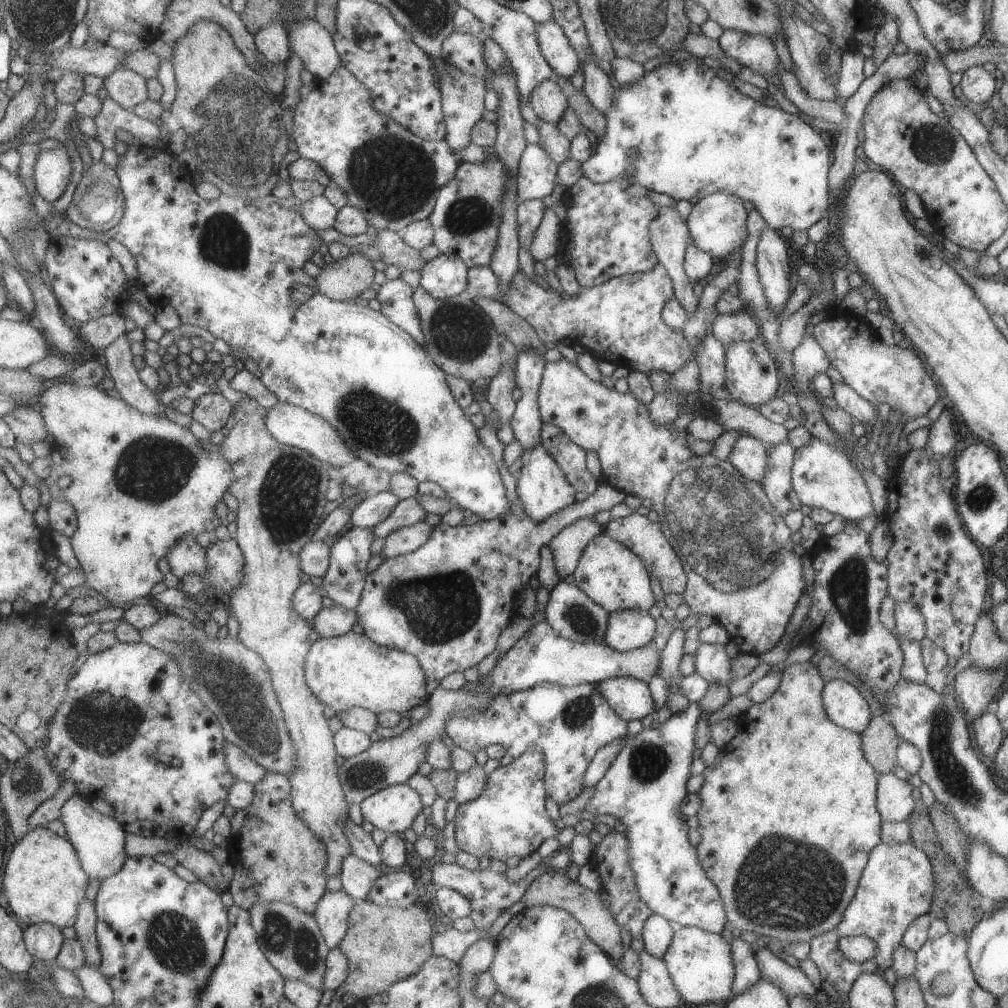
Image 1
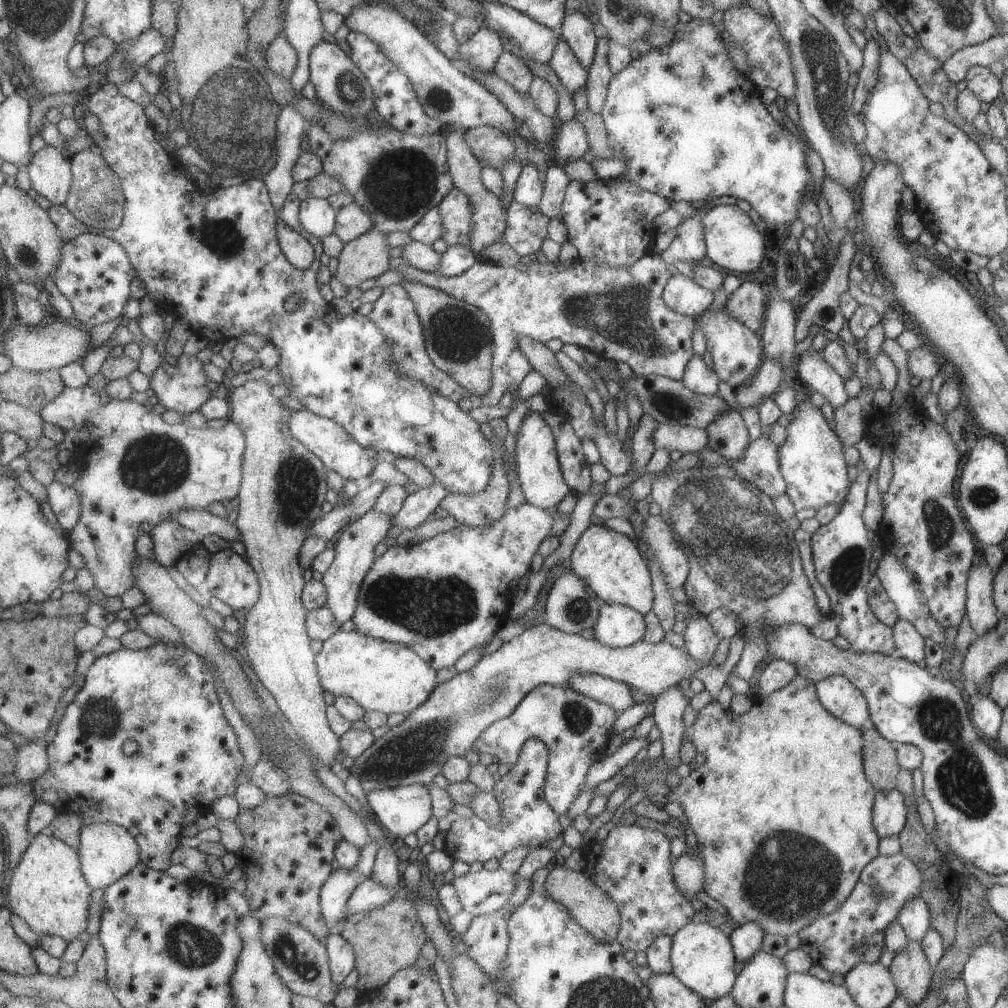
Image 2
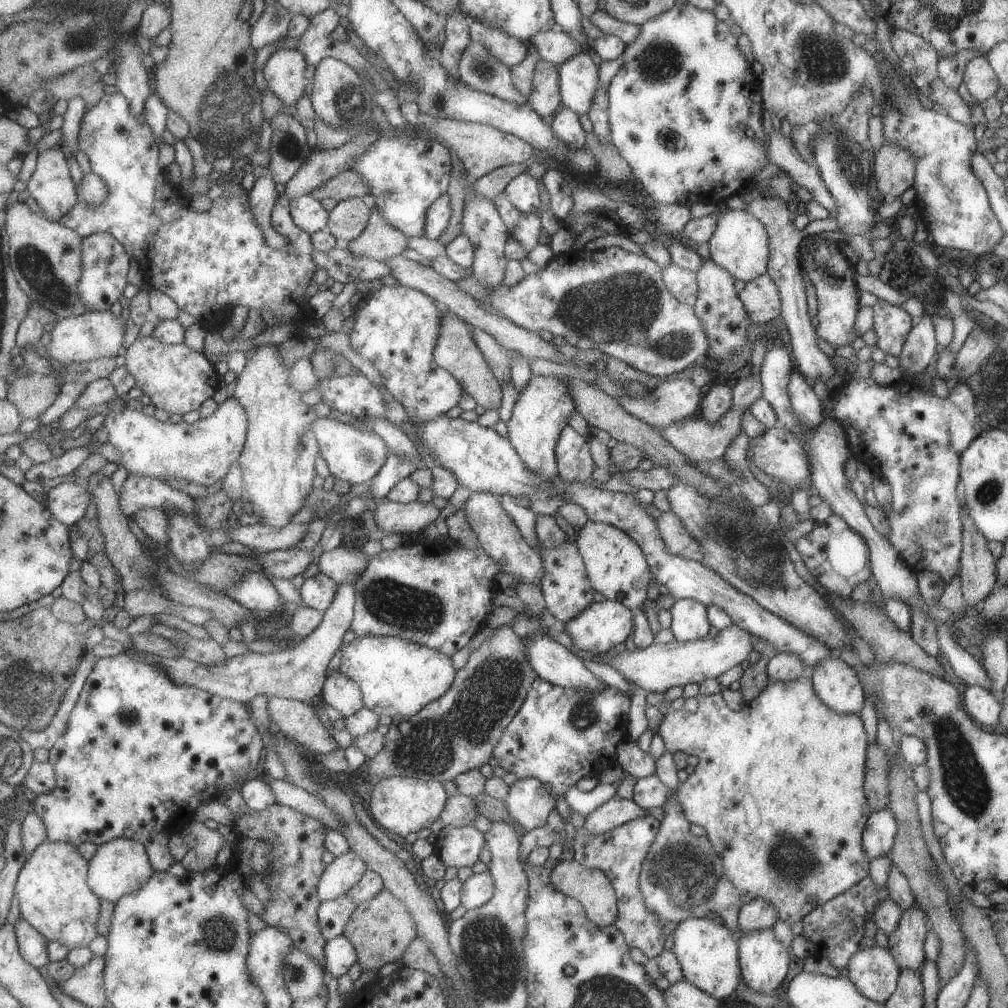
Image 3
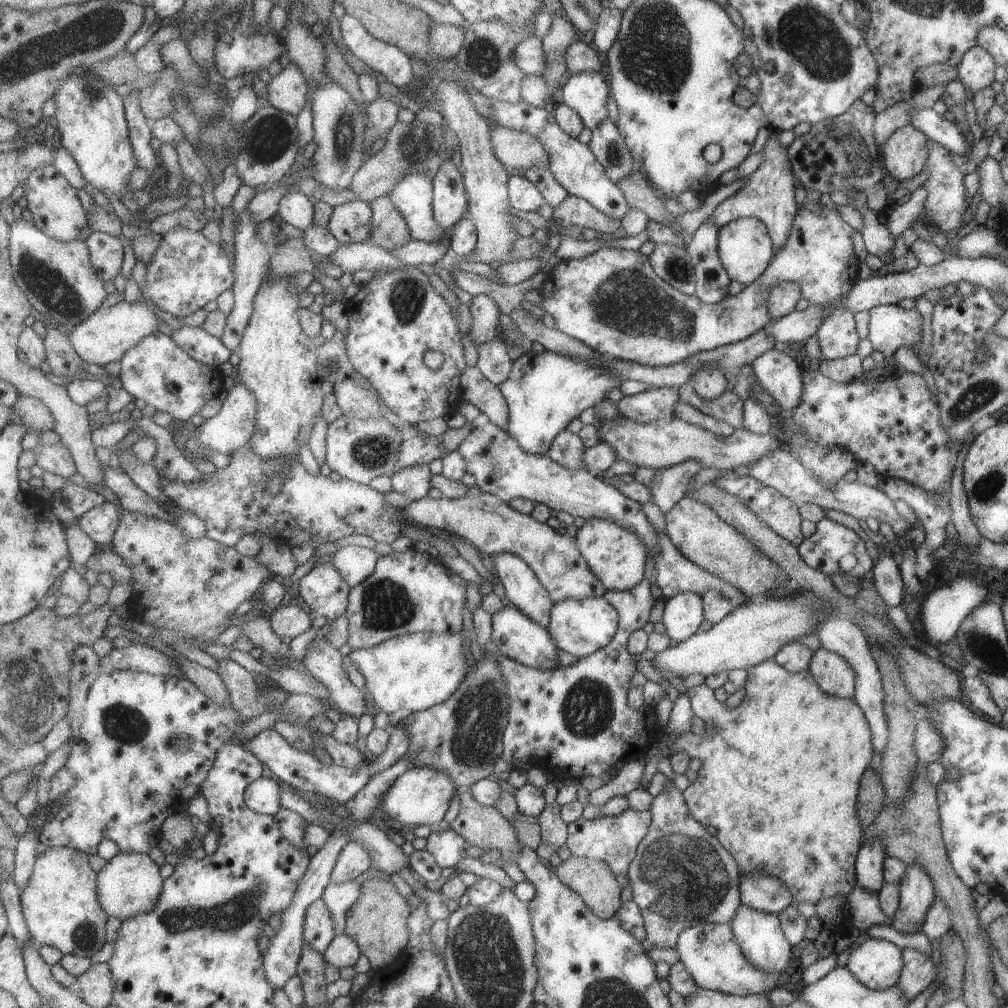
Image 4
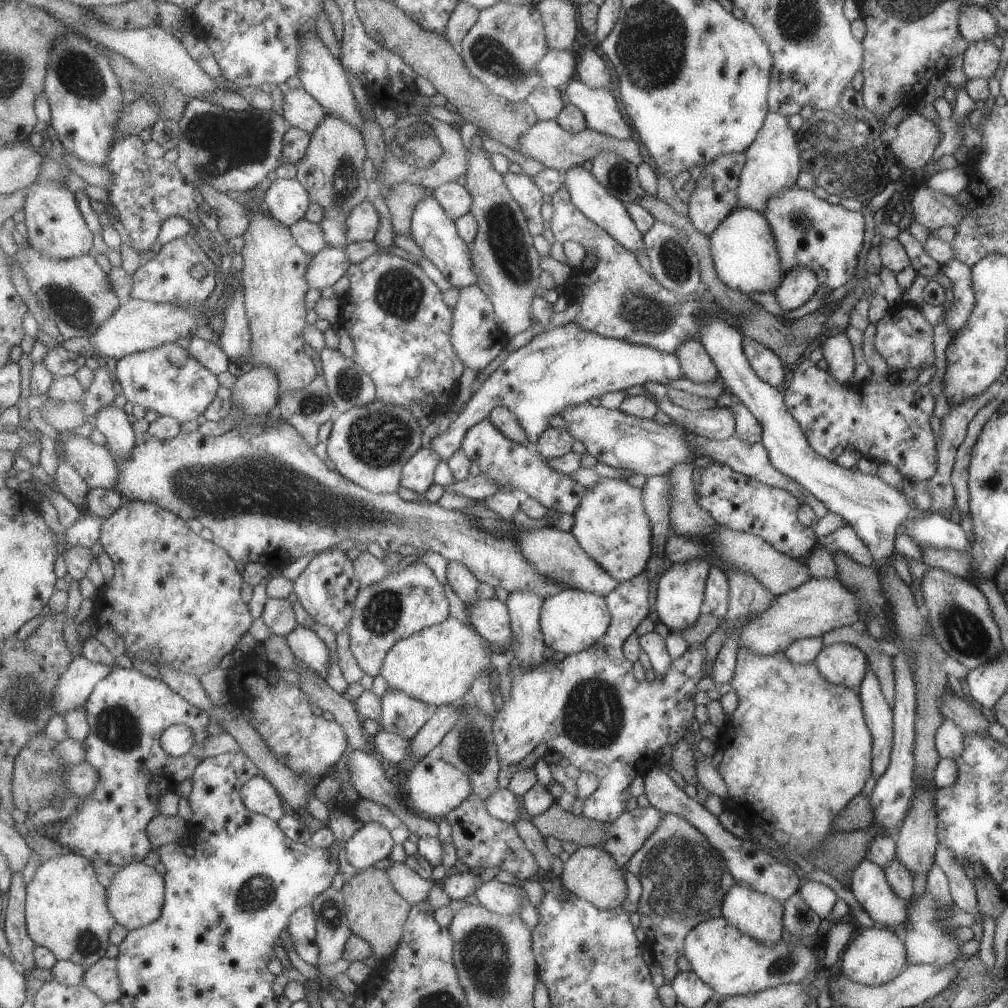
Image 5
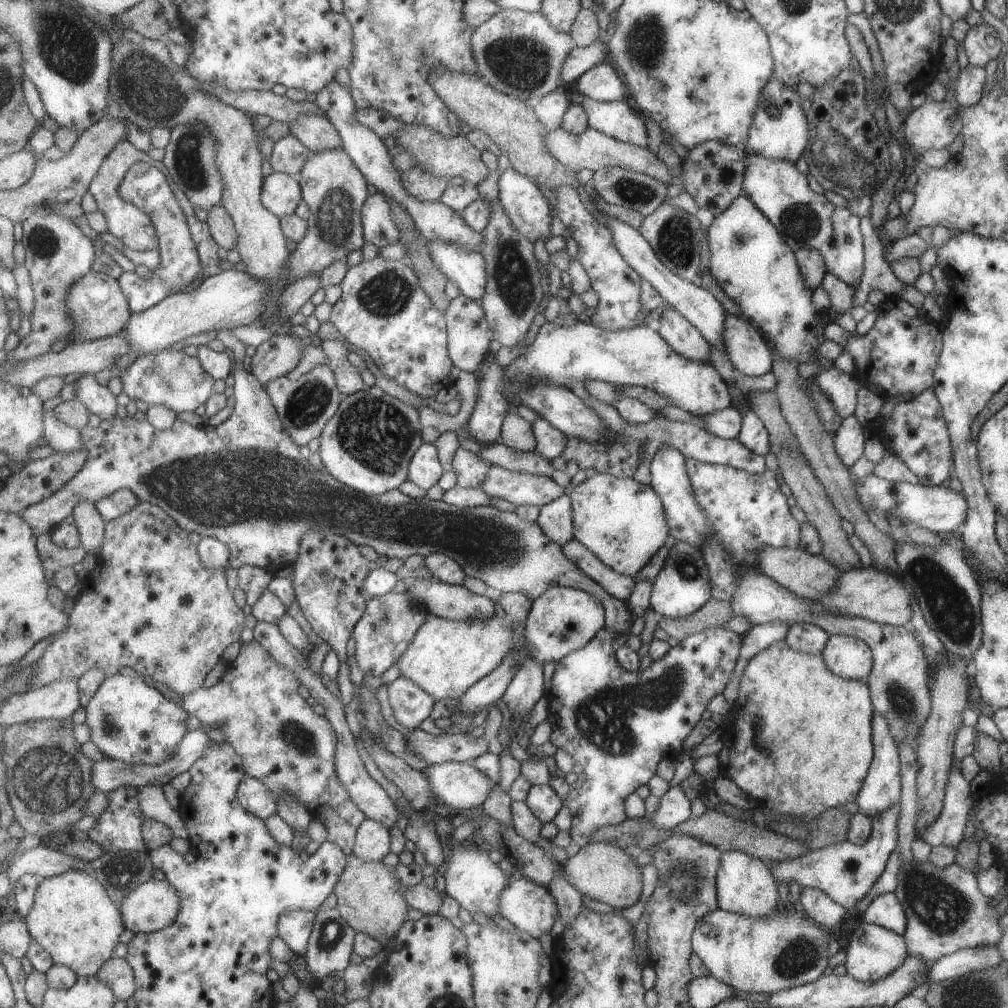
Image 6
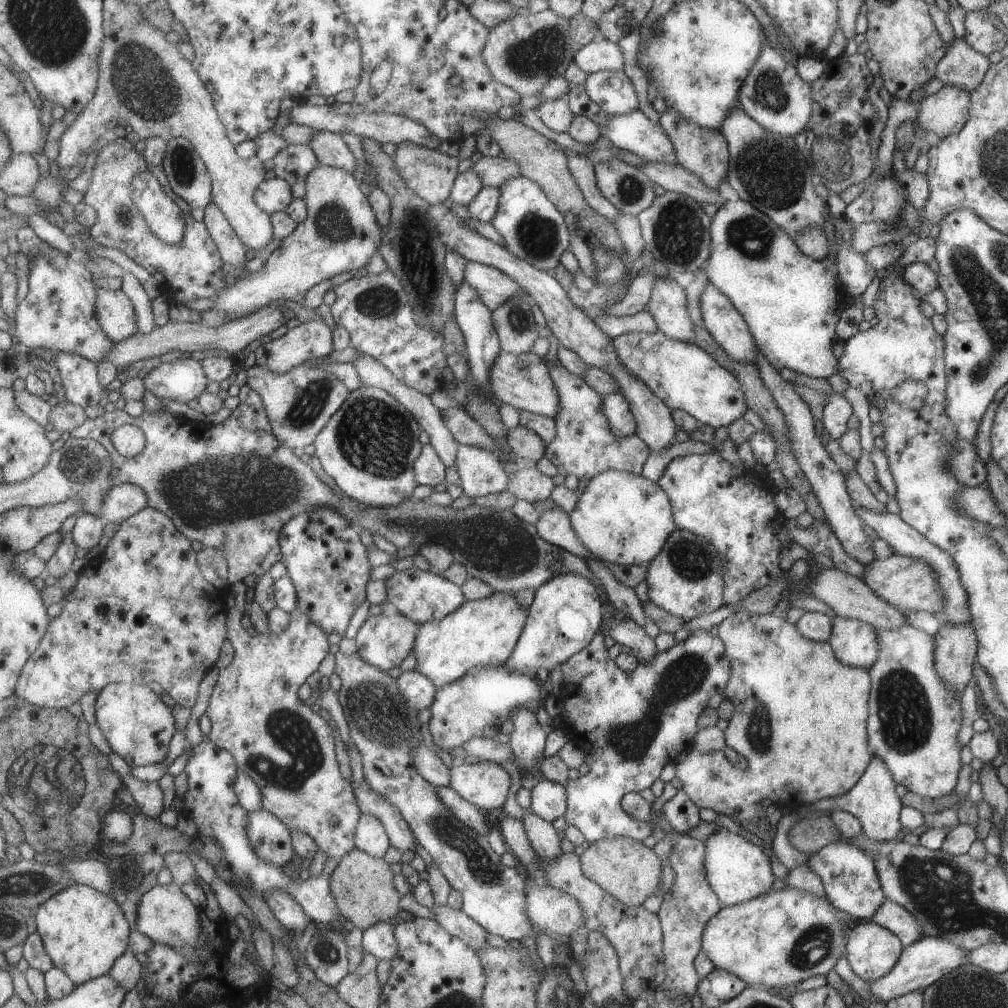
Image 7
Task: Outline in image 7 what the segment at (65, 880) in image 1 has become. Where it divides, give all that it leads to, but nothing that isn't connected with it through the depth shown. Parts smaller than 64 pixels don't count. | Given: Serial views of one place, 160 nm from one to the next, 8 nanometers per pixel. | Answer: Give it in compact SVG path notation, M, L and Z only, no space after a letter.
M80 883L71 885L44 902L34 914L37 931L43 937L55 967L64 970L77 986L100 976L109 975L117 959L129 950L129 942L131 942L129 936L131 936L132 928L124 909L113 897L87 885Z

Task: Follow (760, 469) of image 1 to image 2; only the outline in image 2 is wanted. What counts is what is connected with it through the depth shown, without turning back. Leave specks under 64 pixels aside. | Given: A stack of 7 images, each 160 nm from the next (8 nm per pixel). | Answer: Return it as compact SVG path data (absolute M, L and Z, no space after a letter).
M733 407L718 414L703 430L708 438L707 446L726 459L736 459L749 444L744 415Z

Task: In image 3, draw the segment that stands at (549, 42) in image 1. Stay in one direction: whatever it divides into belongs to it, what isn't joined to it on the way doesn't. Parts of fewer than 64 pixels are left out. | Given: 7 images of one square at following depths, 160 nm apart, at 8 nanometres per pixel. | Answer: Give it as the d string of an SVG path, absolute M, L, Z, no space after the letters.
M583 51L559 65L559 72L564 106L572 108L578 115L587 115L599 86L597 66Z

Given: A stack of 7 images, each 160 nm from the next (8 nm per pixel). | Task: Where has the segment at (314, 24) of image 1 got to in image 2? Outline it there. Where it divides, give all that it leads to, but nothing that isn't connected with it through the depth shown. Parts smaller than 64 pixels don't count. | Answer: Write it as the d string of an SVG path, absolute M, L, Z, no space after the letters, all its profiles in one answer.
M322 41L310 57L310 81L316 88L316 98L337 113L351 117L367 117L376 107L374 89L357 64L335 44Z

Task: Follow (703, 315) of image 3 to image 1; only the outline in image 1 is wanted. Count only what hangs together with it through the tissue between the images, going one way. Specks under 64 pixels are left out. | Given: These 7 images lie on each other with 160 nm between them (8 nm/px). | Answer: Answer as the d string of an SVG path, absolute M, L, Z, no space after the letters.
M759 339L733 341L724 346L724 387L736 401L758 408L775 397L777 381L781 377L779 366L768 348Z

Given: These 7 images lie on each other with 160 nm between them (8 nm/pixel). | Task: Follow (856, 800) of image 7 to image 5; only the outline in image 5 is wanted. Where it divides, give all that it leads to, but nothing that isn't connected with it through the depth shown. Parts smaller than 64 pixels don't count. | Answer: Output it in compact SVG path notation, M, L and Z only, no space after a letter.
M869 667L855 689L860 696L864 721L872 738L871 776L877 780L890 761L894 723L892 711L883 699L877 678Z

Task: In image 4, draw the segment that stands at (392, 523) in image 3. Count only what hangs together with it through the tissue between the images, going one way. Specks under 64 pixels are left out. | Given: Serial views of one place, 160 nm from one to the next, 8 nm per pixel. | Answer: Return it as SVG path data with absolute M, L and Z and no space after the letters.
M474 491L460 499L425 497L412 501L404 509L409 524L419 523L447 529L469 541L480 553L487 553L489 556L499 553L519 555L531 565L549 591L554 604L565 599L601 597L607 590L588 567L584 556L581 556L577 539L568 528L551 528L547 523L515 510L497 495Z

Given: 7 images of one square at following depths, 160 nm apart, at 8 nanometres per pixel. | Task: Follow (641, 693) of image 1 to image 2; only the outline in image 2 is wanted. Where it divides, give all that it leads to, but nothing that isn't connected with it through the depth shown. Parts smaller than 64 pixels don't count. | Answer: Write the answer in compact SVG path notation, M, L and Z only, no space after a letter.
M577 673L568 680L568 686L591 700L609 705L617 714L635 704L633 688L601 675Z

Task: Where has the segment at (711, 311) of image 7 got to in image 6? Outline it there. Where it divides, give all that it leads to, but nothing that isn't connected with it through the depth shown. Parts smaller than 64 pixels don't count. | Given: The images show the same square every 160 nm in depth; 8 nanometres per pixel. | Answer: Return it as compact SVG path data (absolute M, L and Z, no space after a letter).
M724 314L722 346L737 373L761 376L772 367L772 352L760 332L743 317Z

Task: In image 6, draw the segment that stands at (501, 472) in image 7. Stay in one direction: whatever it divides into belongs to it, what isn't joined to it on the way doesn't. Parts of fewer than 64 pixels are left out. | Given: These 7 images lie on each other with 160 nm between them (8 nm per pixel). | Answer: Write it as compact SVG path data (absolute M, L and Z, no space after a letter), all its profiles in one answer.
M459 447L454 456L458 484L465 488L481 487L488 479L492 466L493 464L486 461L481 454L474 454L463 447Z

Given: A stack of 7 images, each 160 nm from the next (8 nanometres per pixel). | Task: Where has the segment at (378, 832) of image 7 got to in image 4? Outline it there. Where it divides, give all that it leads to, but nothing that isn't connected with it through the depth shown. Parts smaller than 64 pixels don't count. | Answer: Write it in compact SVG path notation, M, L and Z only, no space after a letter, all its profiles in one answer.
M349 841L338 858L332 874L332 882L348 883L371 868L373 868L372 856L368 848L357 841Z

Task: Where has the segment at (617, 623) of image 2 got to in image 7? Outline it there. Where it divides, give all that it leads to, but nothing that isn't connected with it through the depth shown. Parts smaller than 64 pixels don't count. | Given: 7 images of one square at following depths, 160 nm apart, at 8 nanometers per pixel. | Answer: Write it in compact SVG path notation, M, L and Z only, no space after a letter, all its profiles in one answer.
M577 573L555 576L536 590L536 597L529 609L528 623L514 655L506 665L518 671L561 668L597 635L605 619L601 610L602 600L590 580Z

